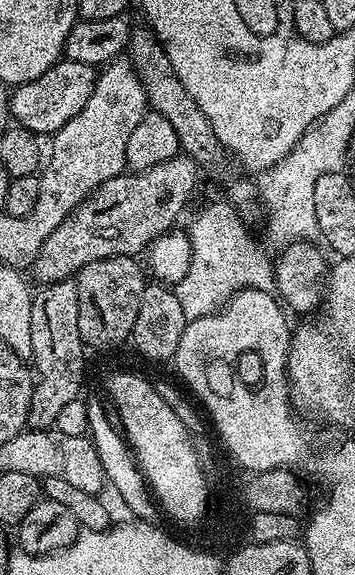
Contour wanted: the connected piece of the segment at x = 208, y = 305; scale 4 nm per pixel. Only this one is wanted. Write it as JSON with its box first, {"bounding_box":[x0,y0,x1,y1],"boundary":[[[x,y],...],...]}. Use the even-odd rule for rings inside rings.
{"bounding_box":[173,202,275,321],"boundary":[[[222,202],[209,204],[191,223],[189,269],[173,287],[188,321],[213,314],[238,291],[246,291],[248,287],[271,291],[275,285],[272,256],[267,256],[259,248],[258,241],[247,232],[242,217],[235,212],[238,210],[230,202]]]}

